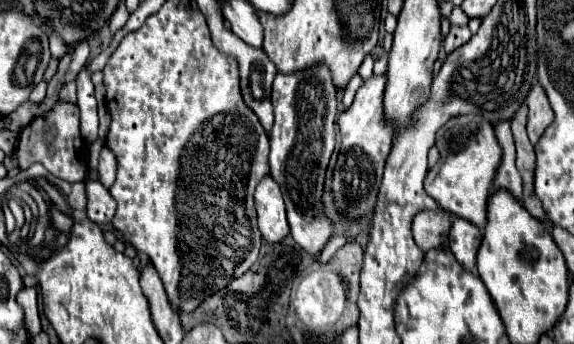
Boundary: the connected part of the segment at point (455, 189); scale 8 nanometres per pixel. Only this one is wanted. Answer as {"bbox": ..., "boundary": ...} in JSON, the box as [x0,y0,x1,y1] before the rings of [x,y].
{"bbox":[424,114,502,228],"boundary":[[[466,114],[452,118],[438,130],[436,146],[440,152],[440,160],[434,168],[428,170],[424,188],[426,192],[450,214],[466,218],[478,228],[486,226],[486,204],[490,198],[490,182],[494,180],[494,170],[498,170],[498,162],[502,160],[502,148],[494,138],[494,126],[478,116]]]}

